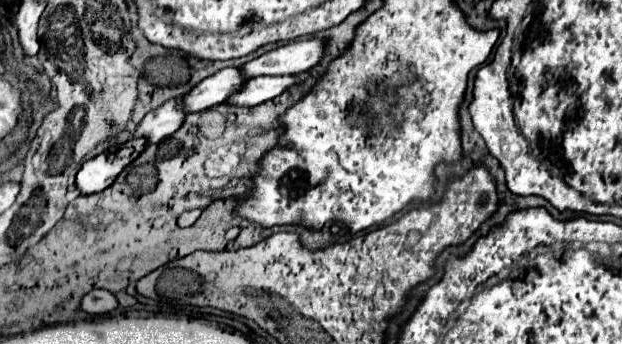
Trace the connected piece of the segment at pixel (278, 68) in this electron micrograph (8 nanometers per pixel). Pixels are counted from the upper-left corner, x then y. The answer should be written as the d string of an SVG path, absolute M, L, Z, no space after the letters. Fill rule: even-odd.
M306 38L286 46L280 46L272 52L254 58L244 64L242 70L246 76L288 76L302 74L316 66L324 56L326 40L324 38Z

